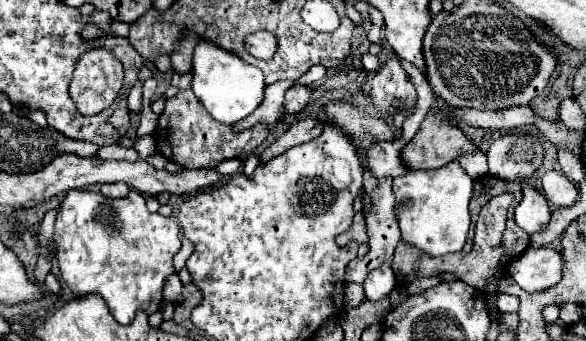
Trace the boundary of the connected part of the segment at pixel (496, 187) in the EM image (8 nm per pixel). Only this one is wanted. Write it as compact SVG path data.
M484 175L480 179L474 181L474 195L472 195L472 201L470 201L470 215L472 215L472 221L476 221L480 209L494 197L494 195L500 195L504 191L510 191L514 195L520 197L520 185L518 183L504 183L492 175Z

